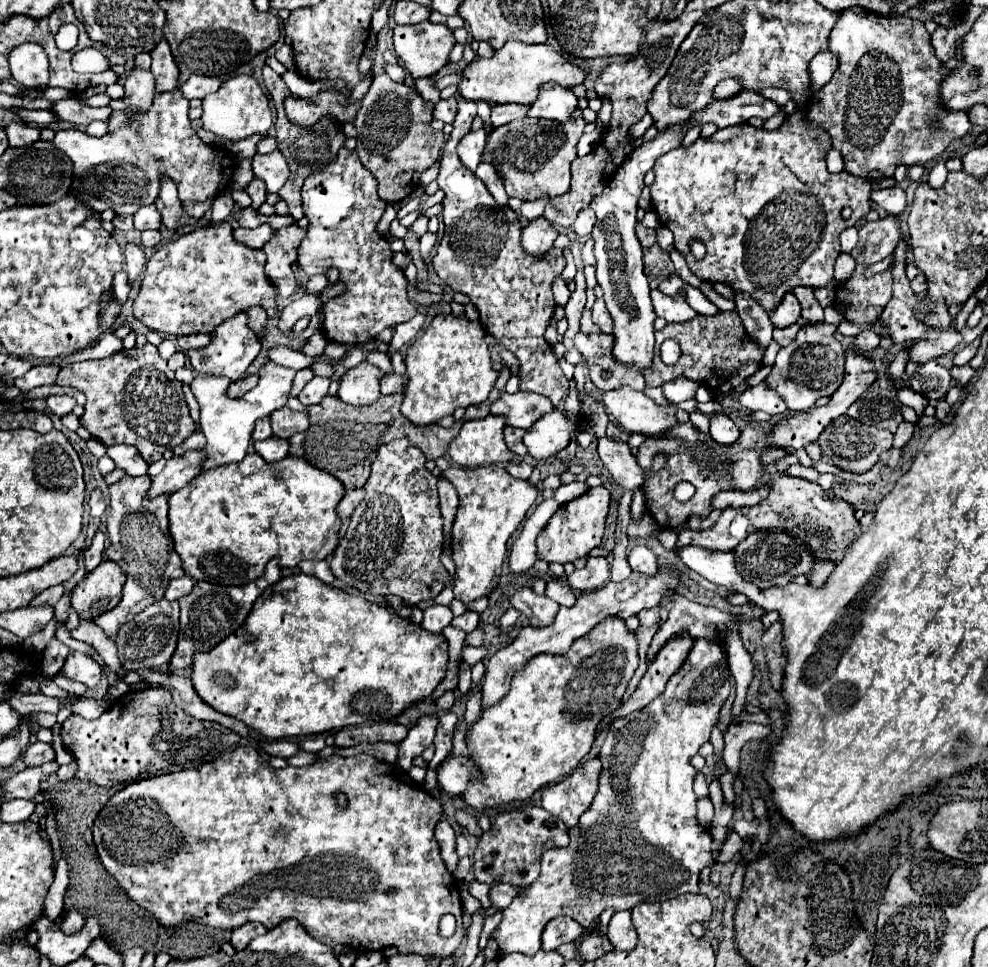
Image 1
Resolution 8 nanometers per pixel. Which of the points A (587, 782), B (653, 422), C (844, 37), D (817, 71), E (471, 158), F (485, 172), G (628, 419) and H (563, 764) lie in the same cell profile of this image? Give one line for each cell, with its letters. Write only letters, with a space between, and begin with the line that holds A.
A
B G
C
D
E
F
H

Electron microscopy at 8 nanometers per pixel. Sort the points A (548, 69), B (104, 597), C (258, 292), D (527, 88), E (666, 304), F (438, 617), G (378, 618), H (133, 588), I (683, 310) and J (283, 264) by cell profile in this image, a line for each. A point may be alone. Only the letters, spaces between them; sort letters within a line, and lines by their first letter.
A D
B
C
E I
F
G
H
J

